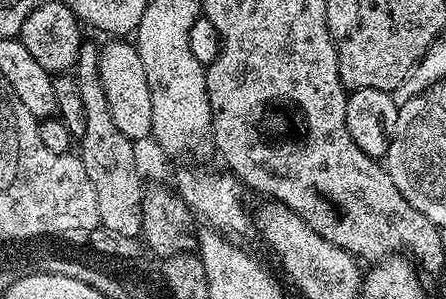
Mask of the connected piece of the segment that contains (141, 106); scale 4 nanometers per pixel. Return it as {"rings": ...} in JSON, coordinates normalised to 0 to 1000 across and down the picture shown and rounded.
{"rings":[[[247,134],[220,171],[224,201],[224,281],[233,281],[233,321],[242,334],[242,375],[251,375],[251,401],[260,428],[294,475],[316,478],[316,462],[334,465],[345,445],[341,428],[341,308],[332,308],[332,251],[323,244],[323,214],[314,201],[314,174],[291,134]]]}

